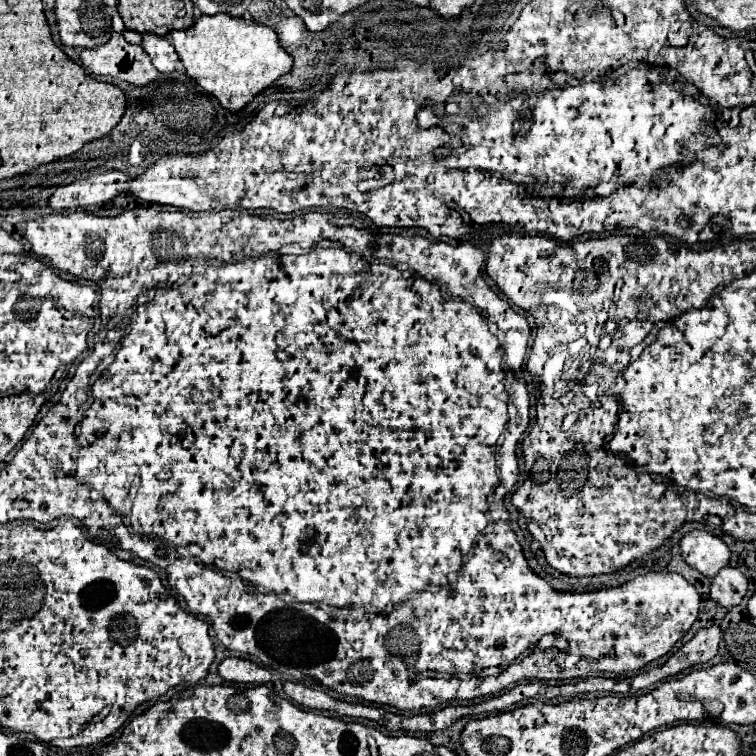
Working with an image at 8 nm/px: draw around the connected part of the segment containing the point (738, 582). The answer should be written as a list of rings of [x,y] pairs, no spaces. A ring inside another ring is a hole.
[[[726,566],[716,576],[712,576],[710,598],[724,608],[732,608],[740,604],[746,590],[748,590],[748,580],[744,578],[744,574],[732,566]]]

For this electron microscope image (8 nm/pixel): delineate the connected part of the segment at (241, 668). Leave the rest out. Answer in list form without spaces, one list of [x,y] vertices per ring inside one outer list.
[[[224,658],[218,666],[218,674],[228,682],[240,682],[240,684],[254,684],[254,682],[266,684],[272,678],[272,674],[266,668],[240,658]]]

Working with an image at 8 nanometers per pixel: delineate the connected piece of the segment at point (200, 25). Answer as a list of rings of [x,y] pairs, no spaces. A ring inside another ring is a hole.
[[[202,14],[190,28],[172,30],[168,38],[176,48],[186,74],[232,112],[244,108],[246,102],[292,68],[292,56],[282,50],[276,32],[256,20],[248,22],[242,16]]]

